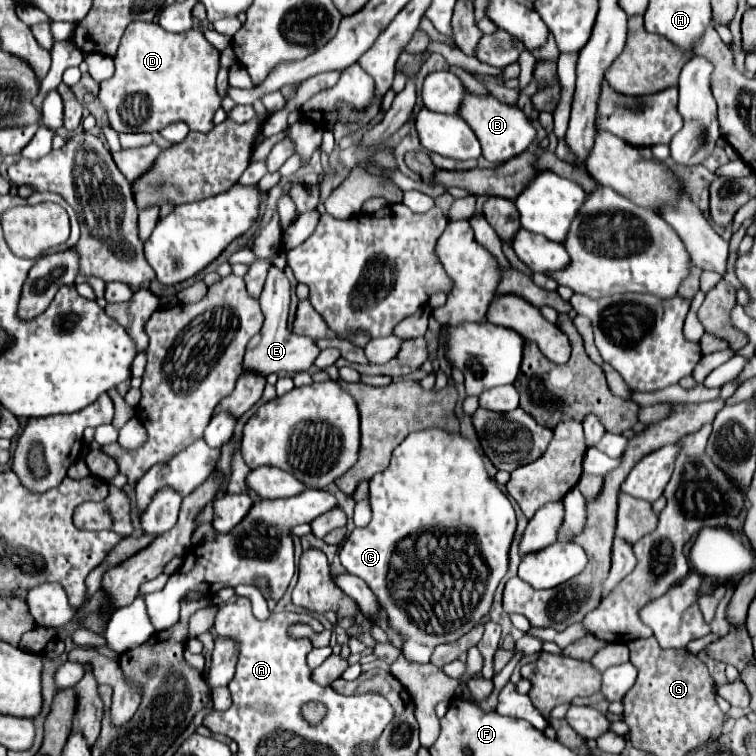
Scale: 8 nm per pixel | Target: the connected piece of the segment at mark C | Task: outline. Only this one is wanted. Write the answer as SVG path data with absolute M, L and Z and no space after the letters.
M438 428L412 432L394 450L390 466L370 480L370 506L370 524L354 528L340 548L342 566L370 586L386 612L388 626L402 636L404 656L410 662L426 664L438 644L458 640L488 614L498 582L508 572L508 552L516 530L514 508L508 496L486 474L484 456L474 444L460 434L450 434Z

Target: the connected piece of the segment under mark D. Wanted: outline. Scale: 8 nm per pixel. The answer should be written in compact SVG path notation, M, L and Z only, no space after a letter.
M132 22L122 36L114 58L116 72L100 84L100 102L116 132L160 132L172 122L184 122L190 130L210 132L212 116L222 100L216 92L220 52L200 30L180 34L166 32L156 22Z

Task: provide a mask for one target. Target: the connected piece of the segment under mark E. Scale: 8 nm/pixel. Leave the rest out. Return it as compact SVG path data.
M270 268L270 274L266 278L262 296L260 296L260 306L264 312L264 326L260 330L260 334L256 334L250 340L250 346L246 348L244 354L244 362L242 368L244 372L254 372L254 374L274 374L274 372L304 372L310 370L316 356L320 354L320 348L314 344L312 338L308 336L296 336L288 330L287 319L289 314L291 299L291 288L284 270L278 268Z

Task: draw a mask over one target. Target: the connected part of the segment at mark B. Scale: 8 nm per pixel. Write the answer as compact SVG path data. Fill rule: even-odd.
M466 90L458 114L460 114L460 118L466 120L466 124L474 130L476 138L480 140L482 156L494 164L502 164L502 162L522 154L536 138L536 130L530 124L530 120L524 116L524 112L518 106L510 106L510 104L500 102L492 94L478 96L478 94L472 94Z

